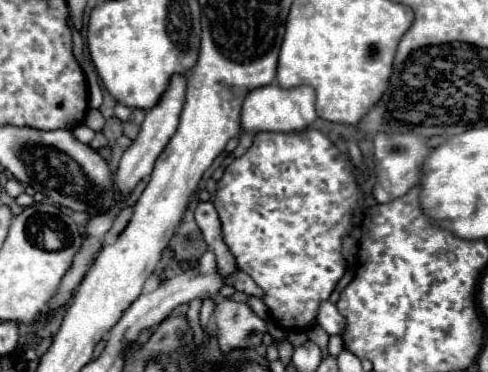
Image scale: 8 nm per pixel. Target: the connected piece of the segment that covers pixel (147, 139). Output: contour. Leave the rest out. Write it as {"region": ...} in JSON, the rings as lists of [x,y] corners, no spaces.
{"region":[[[173,76],[169,88],[165,90],[163,98],[159,100],[159,104],[151,110],[147,110],[147,116],[145,116],[145,122],[141,126],[141,132],[137,136],[137,140],[131,144],[131,148],[123,154],[121,158],[121,164],[115,172],[115,188],[121,192],[121,198],[125,198],[139,180],[143,180],[145,176],[151,174],[153,170],[153,164],[155,160],[159,158],[159,154],[163,152],[163,148],[167,146],[167,142],[171,140],[171,136],[175,134],[177,130],[177,124],[179,124],[179,114],[181,114],[181,108],[183,108],[183,102],[185,102],[185,78],[183,76]]]}

